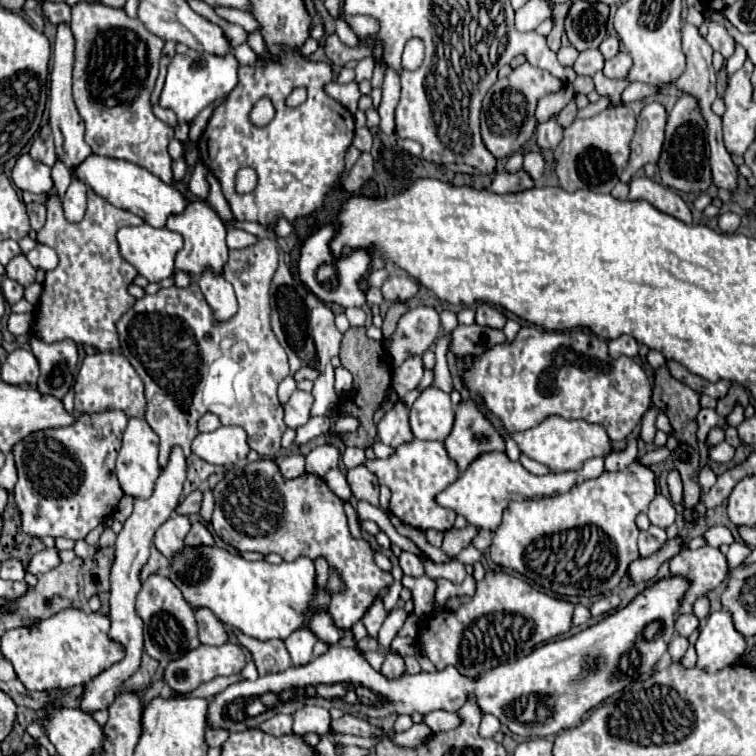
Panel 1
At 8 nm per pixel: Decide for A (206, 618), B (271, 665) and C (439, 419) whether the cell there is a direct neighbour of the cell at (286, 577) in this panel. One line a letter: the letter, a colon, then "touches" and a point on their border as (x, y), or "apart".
A: touches (214, 615)
B: touches (258, 639)
C: apart

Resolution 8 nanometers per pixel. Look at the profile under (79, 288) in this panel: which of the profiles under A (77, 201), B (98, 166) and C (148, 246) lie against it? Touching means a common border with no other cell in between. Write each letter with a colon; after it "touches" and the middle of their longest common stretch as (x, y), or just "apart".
A: touches (84, 213)
B: touches (115, 205)
C: touches (118, 245)

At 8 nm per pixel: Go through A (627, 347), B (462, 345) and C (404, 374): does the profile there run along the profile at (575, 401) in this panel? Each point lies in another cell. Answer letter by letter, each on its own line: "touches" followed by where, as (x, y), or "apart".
A: touches (618, 355)
B: touches (485, 351)
C: apart

